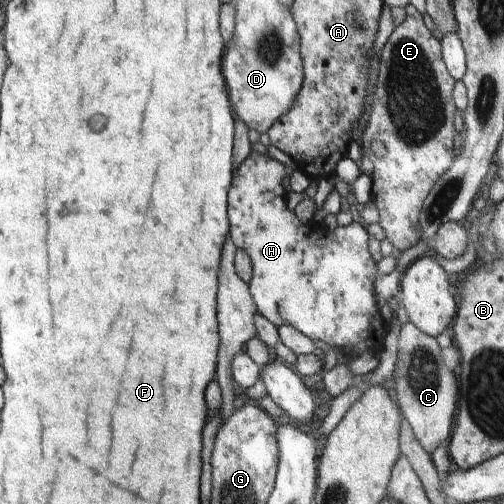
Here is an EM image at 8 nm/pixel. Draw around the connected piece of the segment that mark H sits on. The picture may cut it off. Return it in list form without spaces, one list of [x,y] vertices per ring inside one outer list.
[[[252,150],[250,156],[233,170],[233,181],[228,192],[229,235],[234,246],[247,252],[252,262],[249,291],[257,312],[274,326],[292,325],[308,338],[340,349],[347,357],[381,350],[389,324],[382,320],[381,308],[376,301],[374,281],[378,270],[368,251],[368,231],[355,221],[344,227],[336,227],[335,230],[329,230],[314,221],[302,224],[294,211],[289,209],[284,196],[272,192],[270,186],[276,184],[270,180],[276,180],[276,174],[288,174],[288,168],[286,170],[284,164],[270,155]]]

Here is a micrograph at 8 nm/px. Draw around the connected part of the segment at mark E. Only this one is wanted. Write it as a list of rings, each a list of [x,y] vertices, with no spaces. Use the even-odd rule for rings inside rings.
[[[412,4],[404,7],[406,10],[406,18],[395,26],[393,32],[385,43],[380,56],[380,71],[378,72],[378,78],[376,78],[376,88],[374,88],[374,98],[372,98],[372,110],[368,114],[368,124],[366,124],[366,130],[362,134],[362,139],[360,141],[361,154],[363,157],[368,158],[372,164],[374,164],[373,172],[370,174],[372,181],[372,201],[378,209],[378,214],[380,218],[380,226],[384,229],[386,233],[386,238],[388,242],[400,250],[406,250],[406,248],[412,248],[418,240],[420,240],[420,226],[418,226],[418,216],[420,216],[420,210],[422,210],[422,204],[424,204],[426,197],[430,194],[434,184],[438,182],[438,178],[448,172],[454,164],[454,116],[456,114],[457,108],[453,99],[453,90],[456,84],[452,75],[448,72],[444,61],[442,60],[442,49],[440,41],[432,35],[432,32],[422,20],[422,14],[414,7]],[[373,141],[380,141],[385,146],[385,155],[383,157],[378,157],[374,154],[371,143]]]

